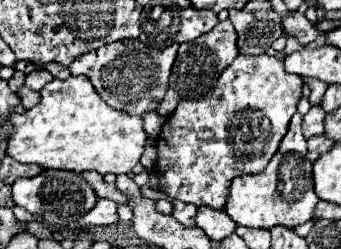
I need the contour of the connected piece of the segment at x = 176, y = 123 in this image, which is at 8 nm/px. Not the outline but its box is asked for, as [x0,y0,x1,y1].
[156,55,302,209]

